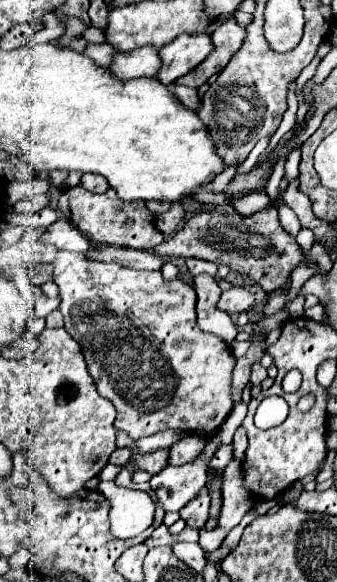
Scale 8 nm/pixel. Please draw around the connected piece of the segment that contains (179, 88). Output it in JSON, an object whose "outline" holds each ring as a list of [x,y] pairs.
{"outline":[[[171,85],[169,87],[173,91],[173,95],[177,95],[177,99],[189,107],[189,109],[197,109],[201,99],[199,99],[199,89],[193,89],[193,87],[183,87],[183,85]]]}

